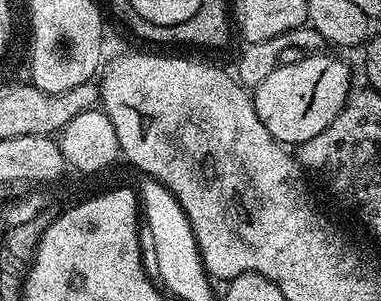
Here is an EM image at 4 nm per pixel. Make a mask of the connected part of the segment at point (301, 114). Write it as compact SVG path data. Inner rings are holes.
M332 52L305 53L298 64L277 65L266 80L254 87L252 103L258 112L258 120L262 120L262 124L266 124L266 132L270 132L270 136L285 147L296 148L301 142L314 140L314 136L318 136L318 132L322 132L322 128L338 116L353 89L352 74L347 64L328 53Z

